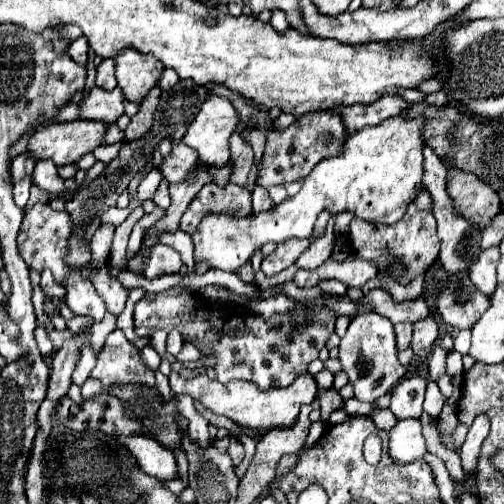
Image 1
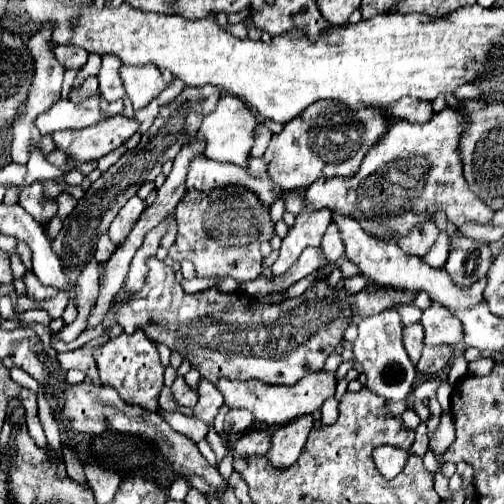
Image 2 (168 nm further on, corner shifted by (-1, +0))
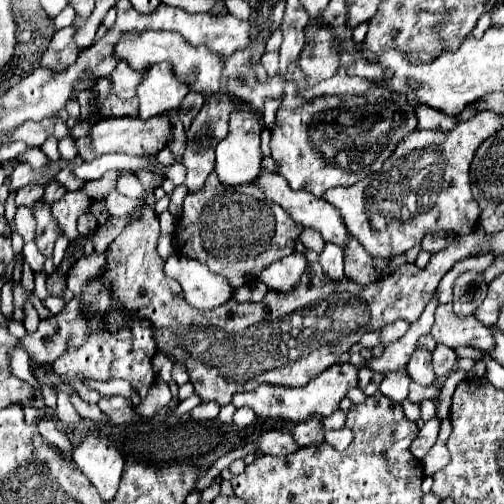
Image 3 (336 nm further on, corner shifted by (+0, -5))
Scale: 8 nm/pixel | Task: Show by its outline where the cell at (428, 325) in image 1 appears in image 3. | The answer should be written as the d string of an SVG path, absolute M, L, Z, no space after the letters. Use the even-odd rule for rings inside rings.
M451 304L437 308L431 336L437 344L445 344L449 348L473 346L487 352L491 350L491 346L495 346L495 340L491 338L491 332L485 324L481 324L473 316L457 316Z

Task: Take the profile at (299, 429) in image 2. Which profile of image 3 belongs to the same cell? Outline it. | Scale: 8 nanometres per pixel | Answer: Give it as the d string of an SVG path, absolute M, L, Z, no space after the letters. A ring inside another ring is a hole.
M309 418L307 422L301 422L293 428L291 432L295 444L301 446L309 446L315 442L323 442L323 434L321 434L321 418Z

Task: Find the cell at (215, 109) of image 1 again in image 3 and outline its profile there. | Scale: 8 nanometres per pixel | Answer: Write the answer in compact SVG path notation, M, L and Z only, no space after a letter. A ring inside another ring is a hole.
M237 108L229 116L229 132L225 138L219 140L217 144L217 160L215 160L215 172L219 182L223 184L245 184L253 182L257 174L261 172L261 148L259 148L259 134L261 134L261 124L259 118L243 108Z

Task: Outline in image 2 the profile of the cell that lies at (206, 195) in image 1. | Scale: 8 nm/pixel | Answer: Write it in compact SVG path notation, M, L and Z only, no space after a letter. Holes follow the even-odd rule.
M224 187L214 189L212 193L196 193L190 189L184 201L176 207L176 223L178 223L178 239L174 247L168 251L172 261L192 261L196 269L196 277L230 277L238 283L250 281L262 273L262 253L260 245L270 241L274 235L274 221L270 219L270 211L262 205L262 201L244 187Z

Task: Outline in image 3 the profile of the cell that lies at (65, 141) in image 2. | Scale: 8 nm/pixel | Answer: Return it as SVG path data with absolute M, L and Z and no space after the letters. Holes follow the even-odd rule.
M155 116L149 120L141 120L141 118L107 118L101 120L93 126L91 134L77 138L77 150L79 156L85 162L91 162L103 154L109 152L117 152L117 154L131 154L131 156L143 156L143 154L155 154L163 144L167 144L167 140L171 140L171 124L167 116Z

